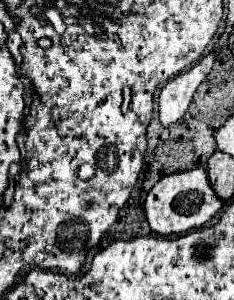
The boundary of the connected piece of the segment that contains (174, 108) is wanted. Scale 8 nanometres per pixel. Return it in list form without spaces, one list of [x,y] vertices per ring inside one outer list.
[[[215,52],[203,56],[203,60],[199,60],[191,70],[171,78],[161,88],[161,94],[159,94],[159,120],[161,120],[163,126],[171,126],[173,122],[177,122],[187,112],[197,86],[205,80],[205,76],[209,74],[215,60]]]

